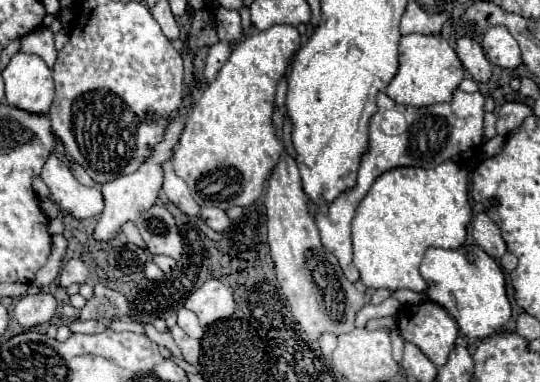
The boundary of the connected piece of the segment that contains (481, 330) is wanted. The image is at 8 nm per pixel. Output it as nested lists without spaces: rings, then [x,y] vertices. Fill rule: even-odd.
[[[463,244],[455,250],[431,246],[421,262],[421,276],[427,282],[423,294],[441,304],[469,338],[487,338],[501,330],[511,318],[511,302],[507,298],[505,276],[501,266],[477,244]]]

